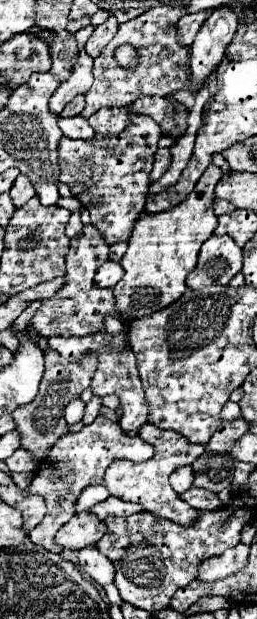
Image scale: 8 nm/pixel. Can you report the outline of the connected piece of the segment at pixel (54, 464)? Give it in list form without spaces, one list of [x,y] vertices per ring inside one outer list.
[[[104,406],[104,410],[100,410],[100,414],[96,416],[96,420],[92,424],[84,426],[76,434],[68,432],[66,436],[62,436],[50,450],[50,456],[46,456],[40,462],[36,478],[32,480],[30,488],[26,488],[26,494],[44,496],[48,512],[46,512],[44,520],[36,526],[36,530],[30,534],[30,540],[50,552],[60,552],[62,548],[56,546],[52,542],[52,538],[74,514],[74,502],[76,502],[78,494],[82,492],[82,488],[86,488],[88,484],[102,484],[104,472],[114,460],[124,458],[124,460],[132,460],[132,462],[144,462],[152,454],[154,454],[154,446],[144,442],[140,436],[134,436],[134,438],[128,436],[120,426],[118,414]]]

